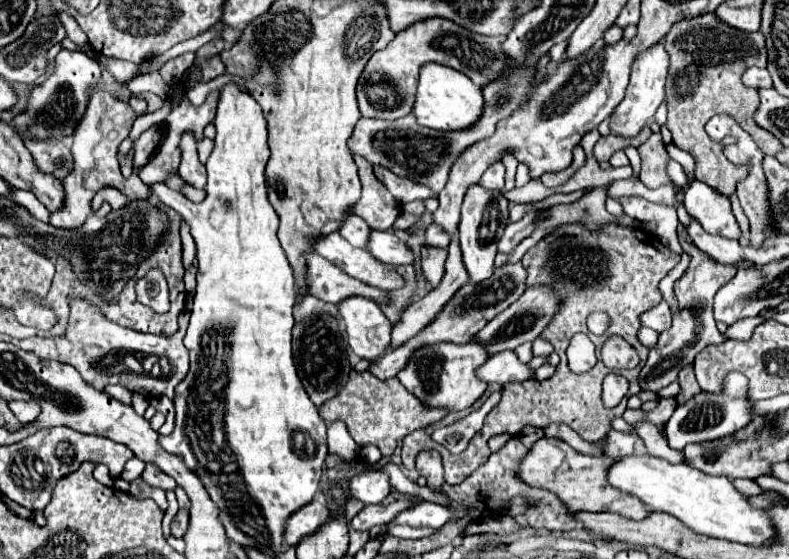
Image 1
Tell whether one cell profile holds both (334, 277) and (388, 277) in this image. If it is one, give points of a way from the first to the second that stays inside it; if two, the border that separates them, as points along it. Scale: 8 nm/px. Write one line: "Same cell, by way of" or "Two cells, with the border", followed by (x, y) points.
Two cells, with the border (312, 252), (318, 253), (330, 262), (336, 263), (345, 273), (348, 273), (355, 279), (371, 287), (388, 292)

